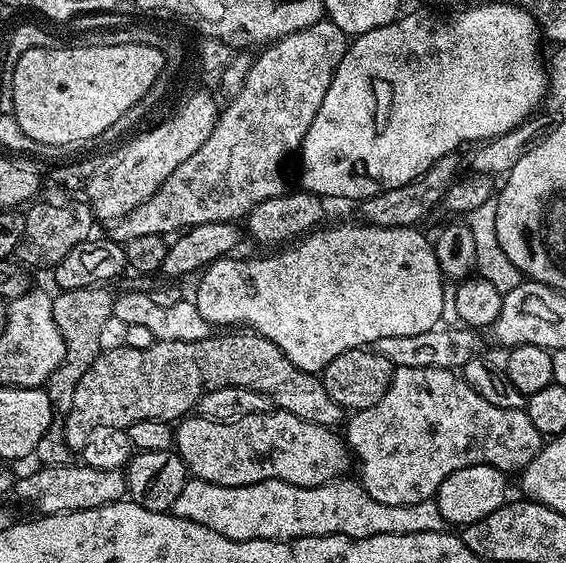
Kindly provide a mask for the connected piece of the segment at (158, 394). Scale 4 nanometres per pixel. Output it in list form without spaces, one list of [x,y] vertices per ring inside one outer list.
[[[225,332],[223,336],[212,336],[205,340],[193,340],[186,342],[185,340],[173,340],[172,342],[156,341],[149,348],[129,348],[122,346],[121,348],[113,348],[105,350],[93,360],[93,364],[85,372],[85,376],[81,376],[81,380],[74,383],[71,394],[71,407],[67,410],[67,423],[63,426],[63,438],[67,441],[67,446],[75,452],[81,452],[85,448],[85,440],[89,440],[89,436],[93,436],[93,432],[97,432],[97,428],[117,428],[118,430],[126,430],[128,426],[137,424],[137,420],[161,420],[162,422],[174,423],[176,420],[182,420],[192,413],[198,407],[199,401],[203,394],[213,392],[217,388],[229,388],[230,386],[244,386],[250,390],[256,390],[262,394],[266,394],[272,403],[278,409],[293,412],[293,416],[301,416],[301,420],[309,420],[313,424],[321,424],[332,428],[338,427],[344,421],[345,411],[342,406],[338,406],[329,396],[329,392],[325,392],[322,381],[316,375],[305,372],[301,368],[297,368],[291,361],[281,352],[281,348],[277,348],[277,344],[273,344],[269,339],[263,338],[254,332]]]

